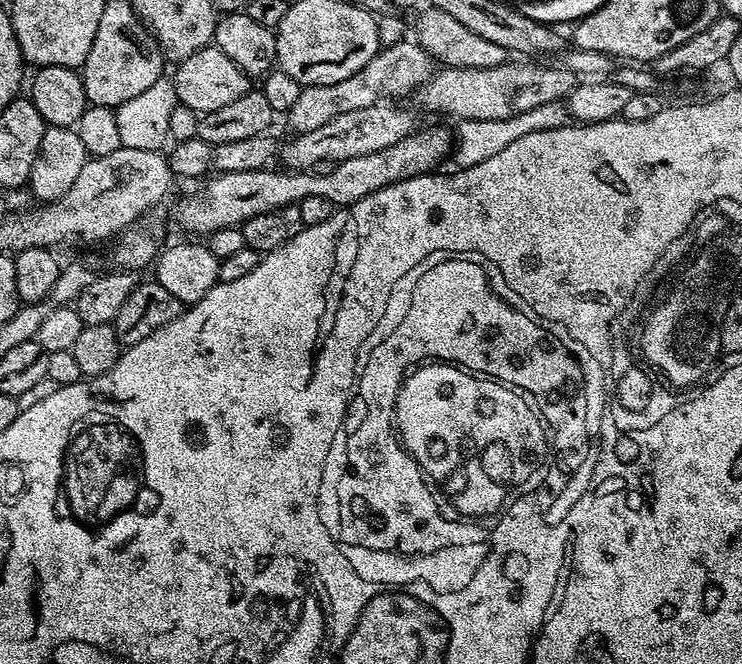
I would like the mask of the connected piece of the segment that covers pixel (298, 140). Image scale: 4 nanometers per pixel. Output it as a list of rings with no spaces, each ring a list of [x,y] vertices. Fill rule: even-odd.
[[[381,102],[362,106],[362,110],[350,110],[347,114],[338,114],[338,118],[326,122],[319,130],[310,130],[293,135],[288,145],[283,145],[283,167],[288,170],[311,170],[314,162],[322,162],[322,158],[330,158],[337,162],[346,158],[358,158],[361,154],[375,154],[378,150],[386,150],[386,146],[394,146],[394,142],[402,142],[411,132],[416,131],[418,121],[404,108],[395,108],[392,102]]]

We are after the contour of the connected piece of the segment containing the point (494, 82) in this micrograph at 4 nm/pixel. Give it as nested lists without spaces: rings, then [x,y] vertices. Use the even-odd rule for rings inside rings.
[[[509,62],[490,66],[490,70],[441,67],[415,90],[414,98],[418,107],[428,112],[445,112],[456,116],[457,121],[510,118],[514,114],[526,114],[526,110],[534,110],[534,106],[546,102],[567,101],[578,85],[576,75],[563,66],[551,68],[548,64],[532,63],[536,62]]]

